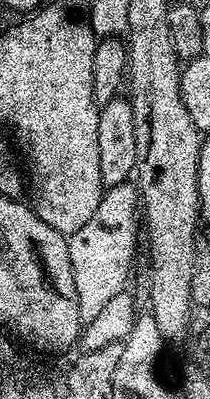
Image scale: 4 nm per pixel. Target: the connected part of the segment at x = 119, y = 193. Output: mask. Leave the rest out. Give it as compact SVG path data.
M129 180L120 183L119 186L108 188L102 193L99 206L96 207L95 213L91 214L90 221L67 238L69 260L78 300L78 312L82 323L86 324L94 320L113 296L117 296L126 289L126 282L135 256L137 236L139 240L139 209L140 192L136 185Z

